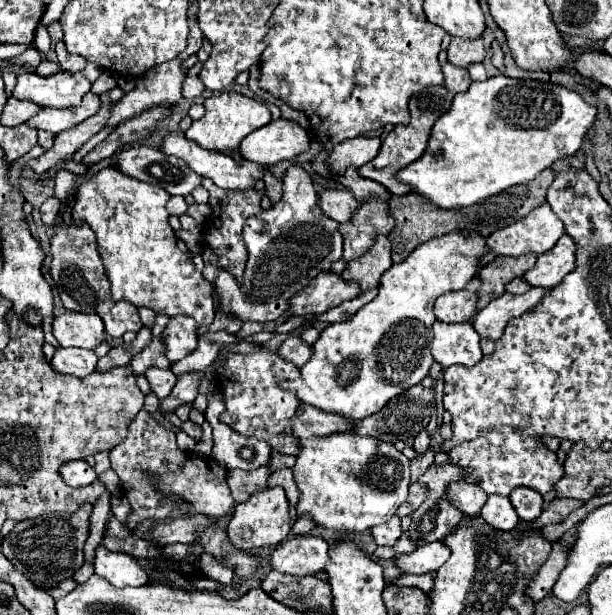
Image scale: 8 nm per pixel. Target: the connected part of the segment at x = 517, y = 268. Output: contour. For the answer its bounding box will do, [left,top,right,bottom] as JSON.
[478,254,536,308]

